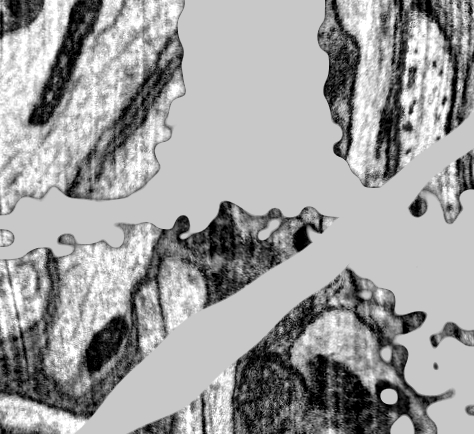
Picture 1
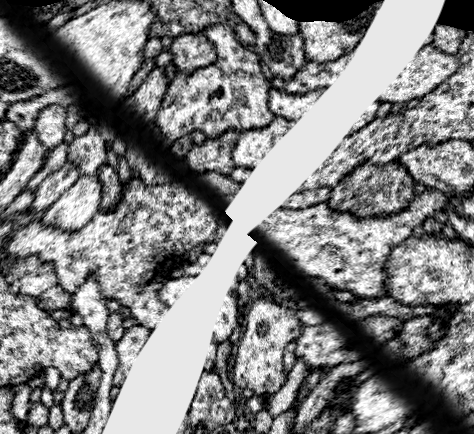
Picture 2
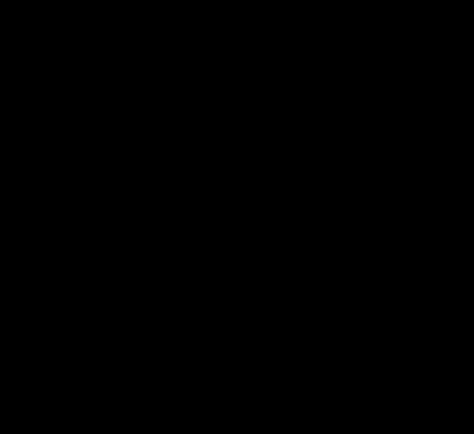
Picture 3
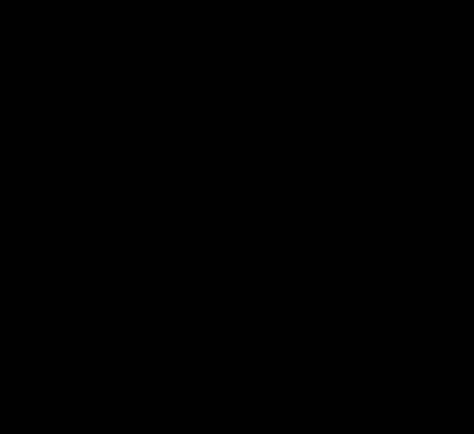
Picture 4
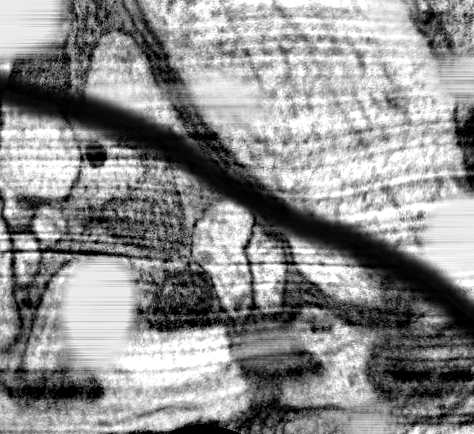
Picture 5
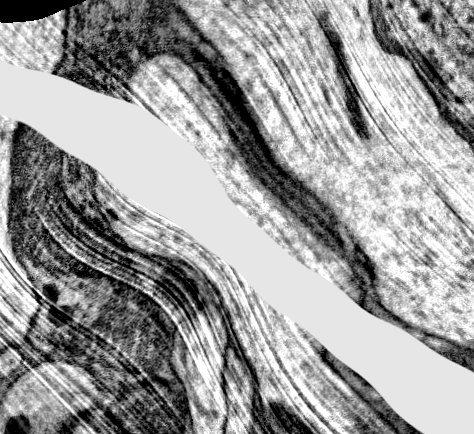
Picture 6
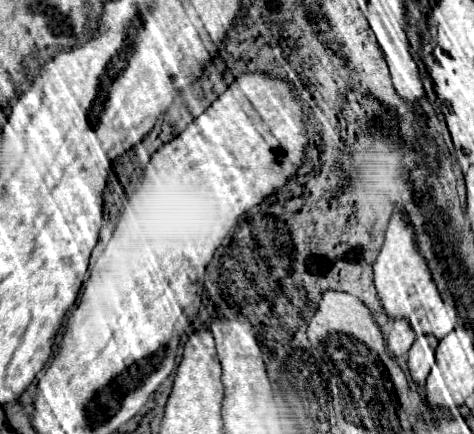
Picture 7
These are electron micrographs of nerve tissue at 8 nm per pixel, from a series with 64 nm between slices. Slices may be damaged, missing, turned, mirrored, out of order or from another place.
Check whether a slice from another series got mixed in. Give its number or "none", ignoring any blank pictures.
2

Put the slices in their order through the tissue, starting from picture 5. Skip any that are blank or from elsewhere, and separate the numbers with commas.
5, 6, 1, 7

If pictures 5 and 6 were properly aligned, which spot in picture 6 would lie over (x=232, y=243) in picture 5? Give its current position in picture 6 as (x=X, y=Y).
(x=207, y=352)

